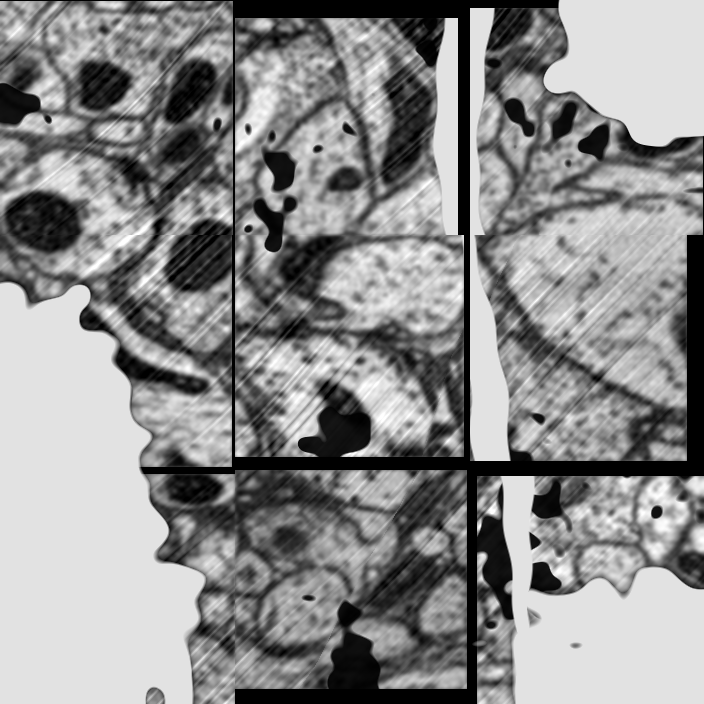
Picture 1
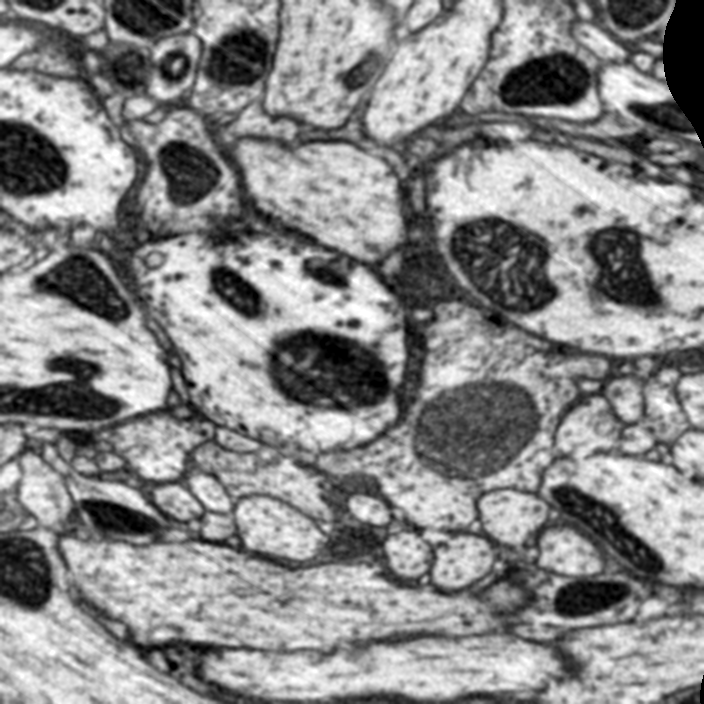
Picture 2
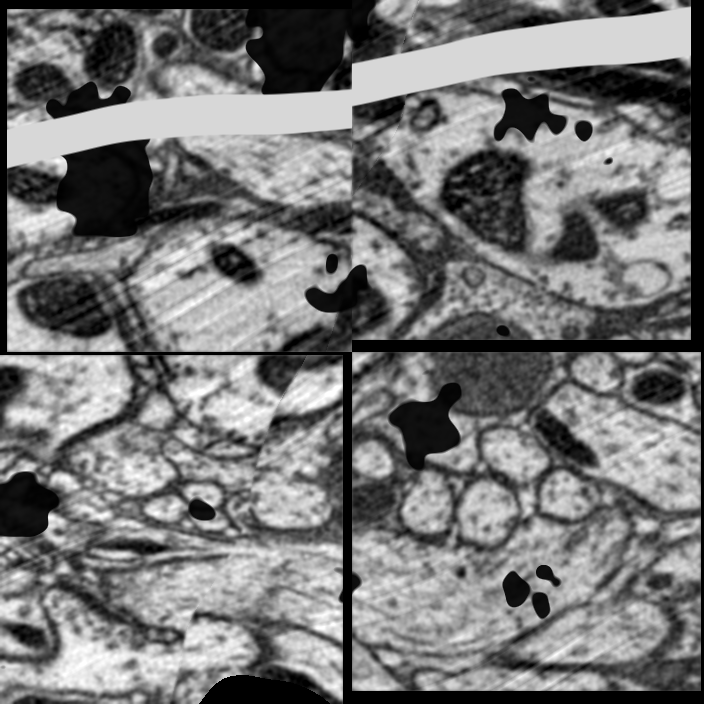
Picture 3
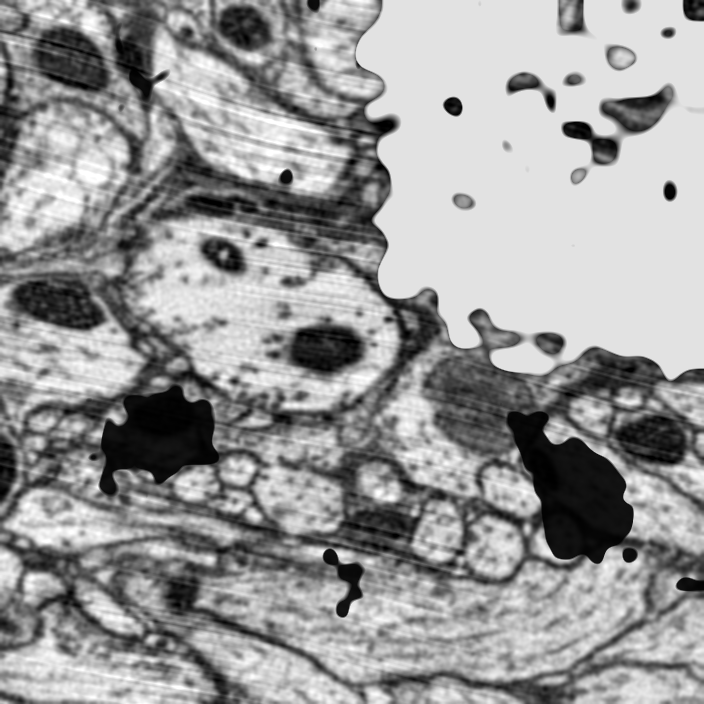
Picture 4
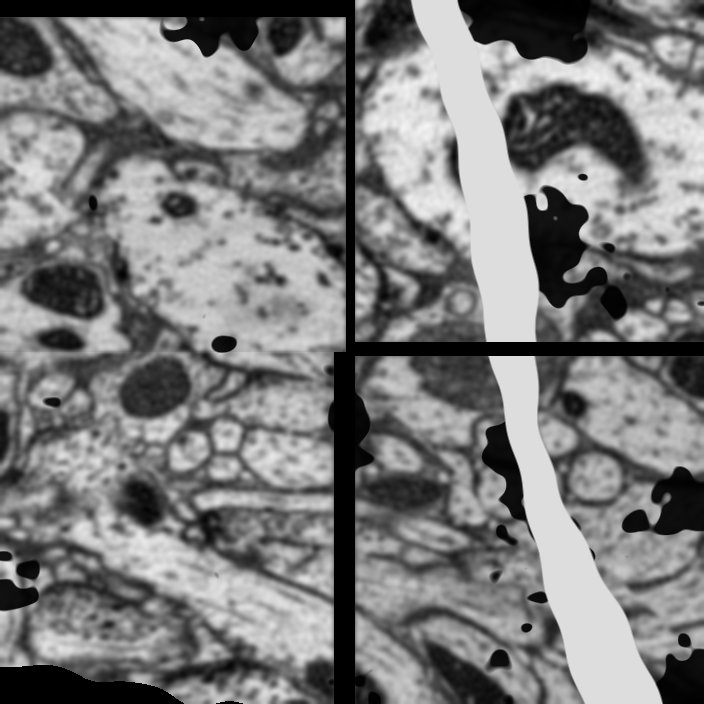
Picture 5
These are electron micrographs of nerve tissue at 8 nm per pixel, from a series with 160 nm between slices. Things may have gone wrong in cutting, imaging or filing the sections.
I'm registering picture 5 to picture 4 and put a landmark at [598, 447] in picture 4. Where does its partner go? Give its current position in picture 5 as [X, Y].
[656, 391]

